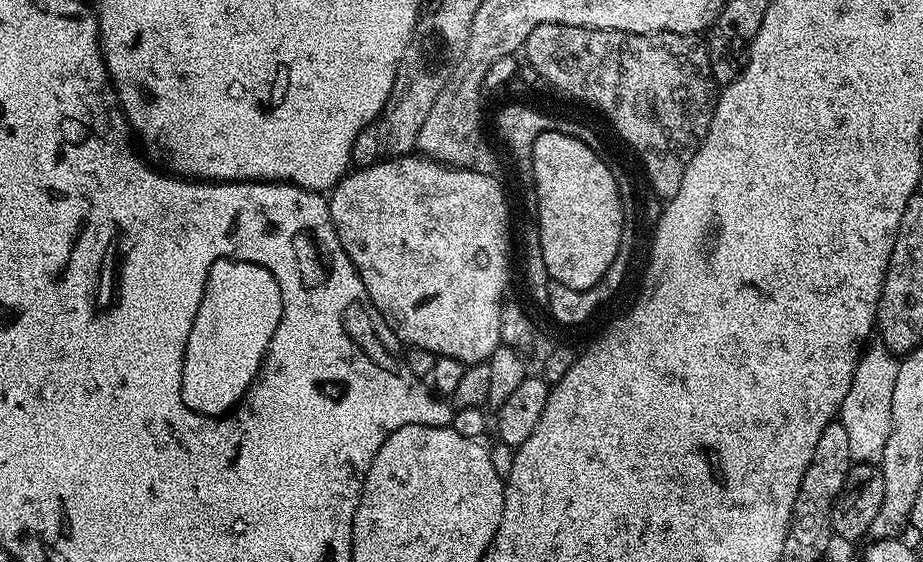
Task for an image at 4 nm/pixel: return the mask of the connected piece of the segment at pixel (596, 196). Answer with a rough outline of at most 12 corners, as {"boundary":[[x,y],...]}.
{"boundary":[[579,135],[534,142],[551,279],[594,286],[625,226],[614,171]]}

